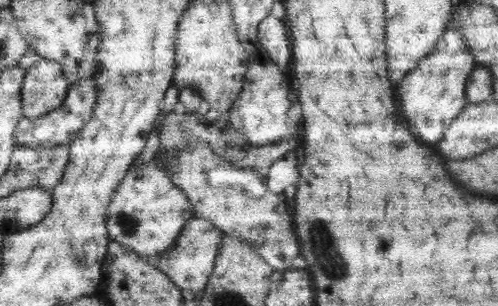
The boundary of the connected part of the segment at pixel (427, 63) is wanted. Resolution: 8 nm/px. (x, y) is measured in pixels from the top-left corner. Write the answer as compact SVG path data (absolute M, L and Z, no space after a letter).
M451 20L442 37L437 41L434 53L420 61L416 69L406 75L398 85L398 99L402 107L402 115L424 143L438 143L446 133L452 119L464 109L466 105L466 85L468 75L474 71L476 63L470 55L470 48L466 45L462 33L456 29L456 20Z

